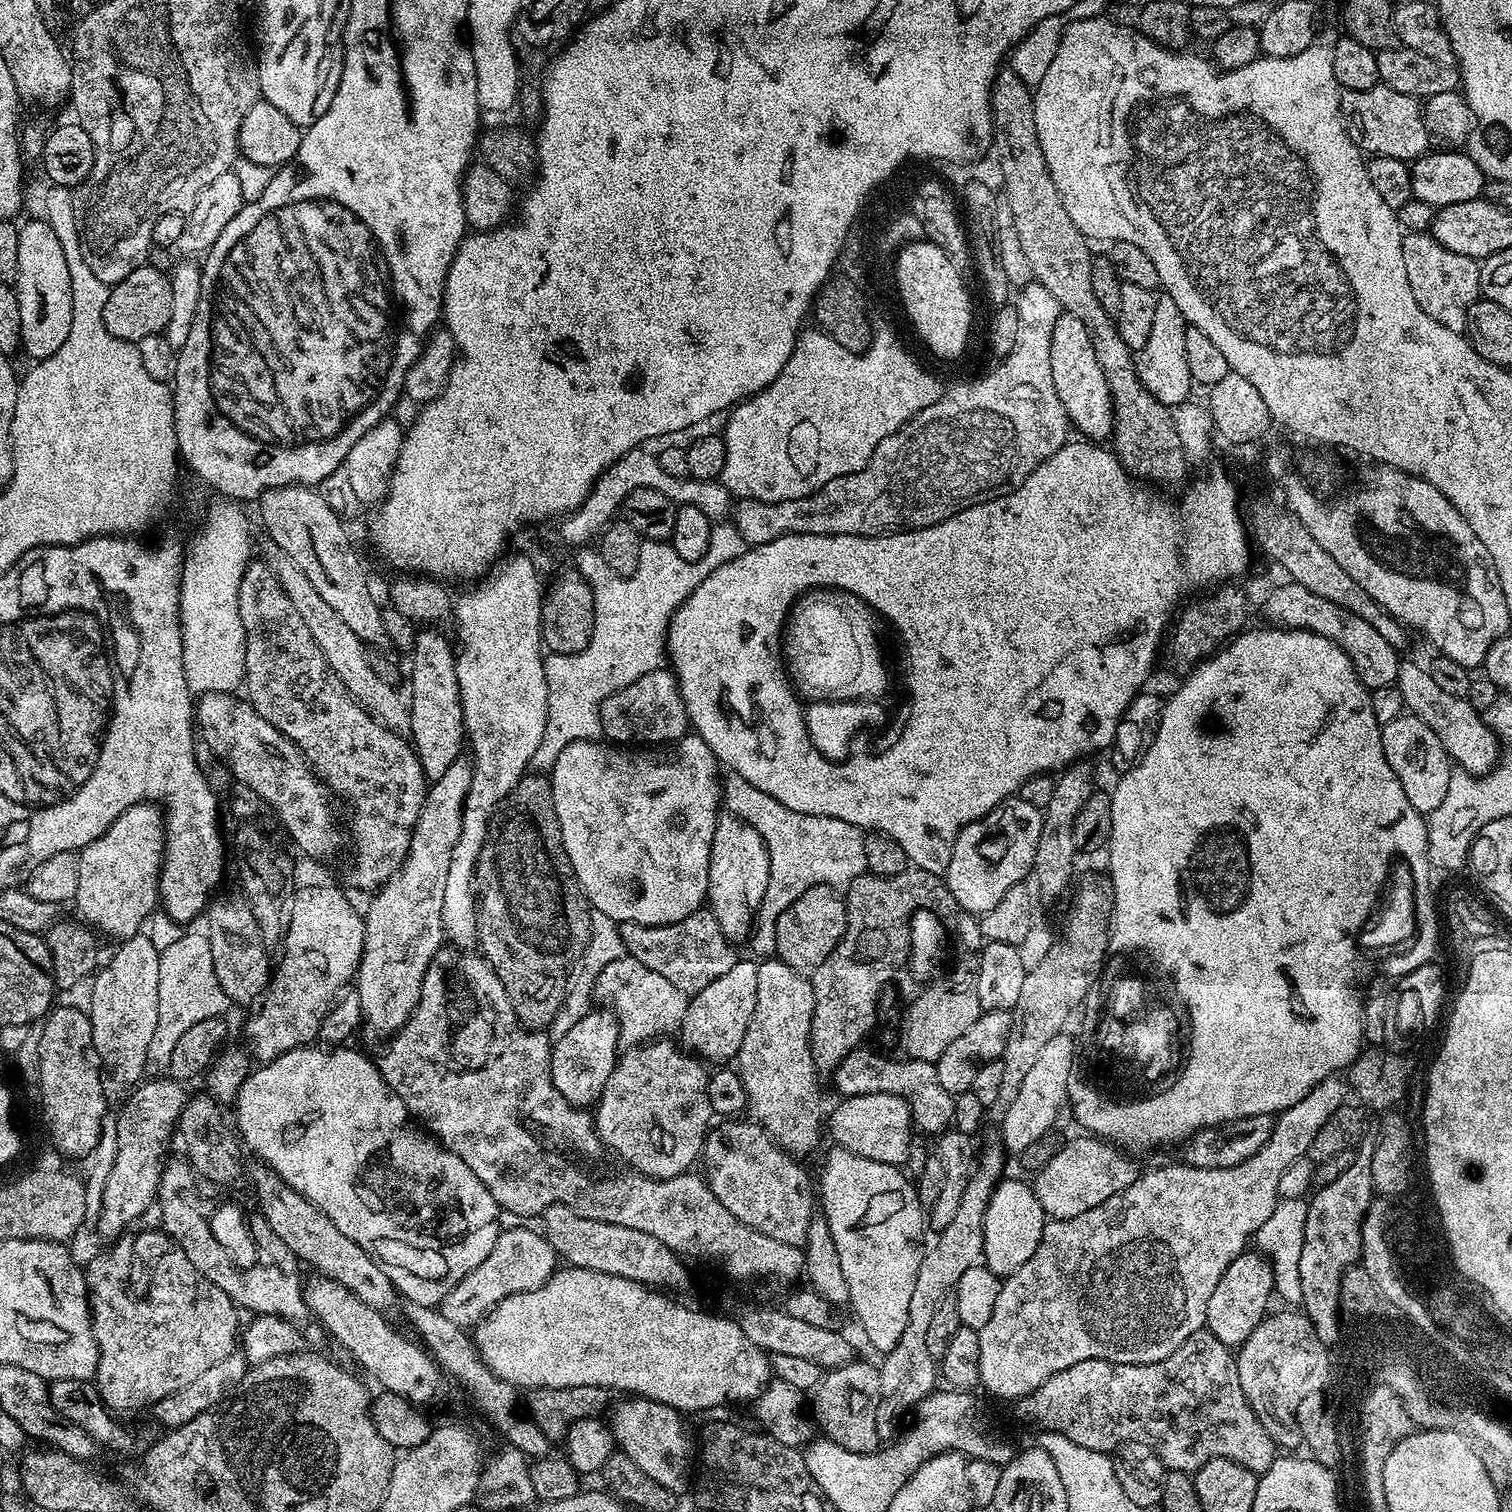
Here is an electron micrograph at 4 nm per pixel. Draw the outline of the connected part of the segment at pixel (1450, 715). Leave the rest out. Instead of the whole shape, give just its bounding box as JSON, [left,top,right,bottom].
[1394,662,1502,776]

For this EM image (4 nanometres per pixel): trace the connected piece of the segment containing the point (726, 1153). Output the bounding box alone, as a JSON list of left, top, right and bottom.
[702,1118,814,1245]

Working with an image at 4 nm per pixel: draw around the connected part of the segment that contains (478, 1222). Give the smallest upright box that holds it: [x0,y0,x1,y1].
[234,1046,502,1297]

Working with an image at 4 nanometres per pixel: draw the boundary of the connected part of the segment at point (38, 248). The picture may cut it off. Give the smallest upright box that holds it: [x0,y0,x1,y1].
[14,219,72,362]

